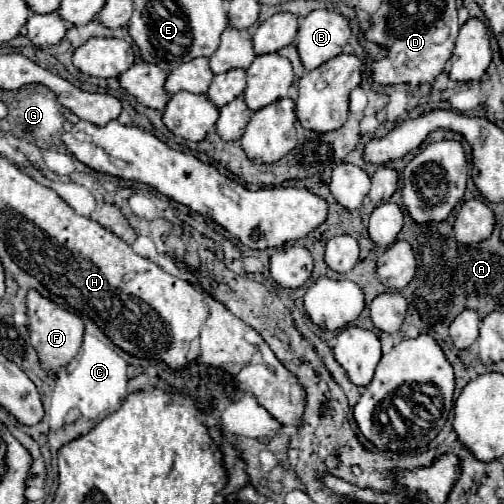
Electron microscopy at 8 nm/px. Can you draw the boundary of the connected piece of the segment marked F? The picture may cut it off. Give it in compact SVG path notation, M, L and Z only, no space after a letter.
M31 289L27 293L27 313L29 313L29 333L31 333L31 345L37 349L41 357L41 365L49 373L57 373L59 367L67 365L79 351L83 343L83 329L85 323L79 315L63 309L61 305L53 303L49 297L41 295L37 289Z

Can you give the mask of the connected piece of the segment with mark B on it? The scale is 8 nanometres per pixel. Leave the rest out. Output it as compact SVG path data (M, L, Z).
M317 9L301 19L295 45L305 69L315 69L341 55L349 39L351 25L345 15L333 9Z

